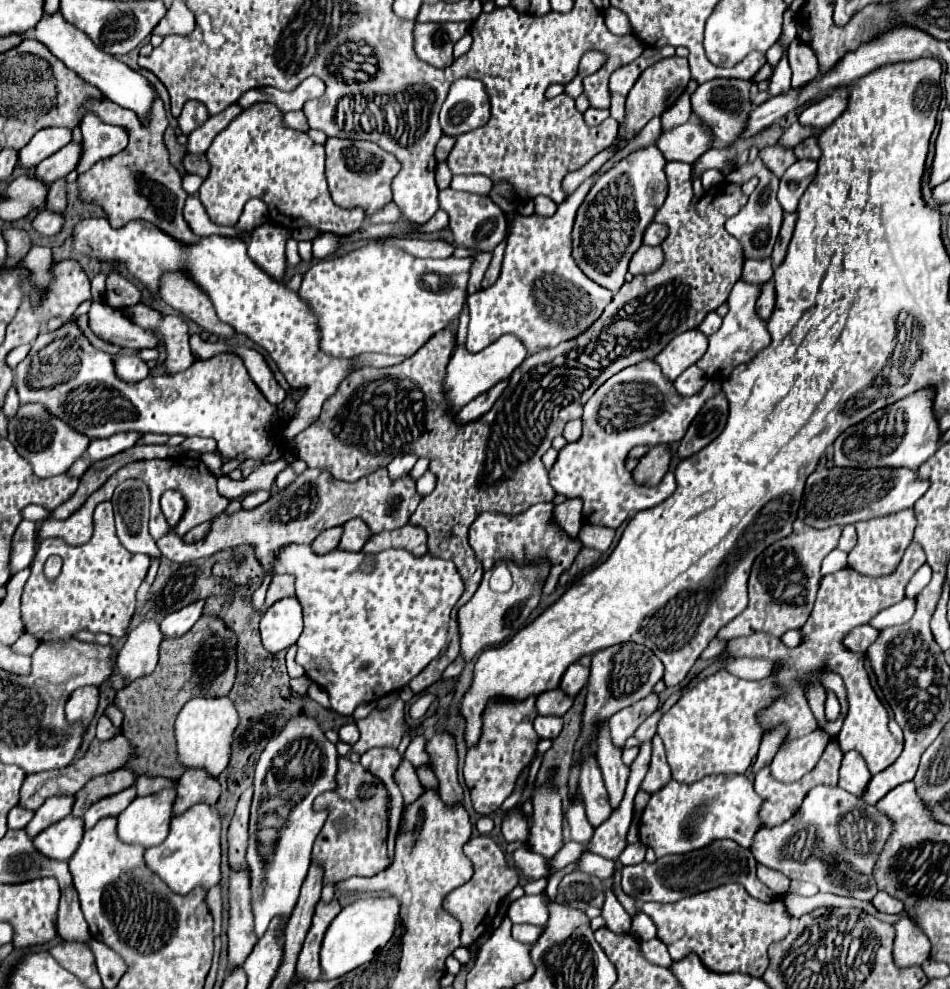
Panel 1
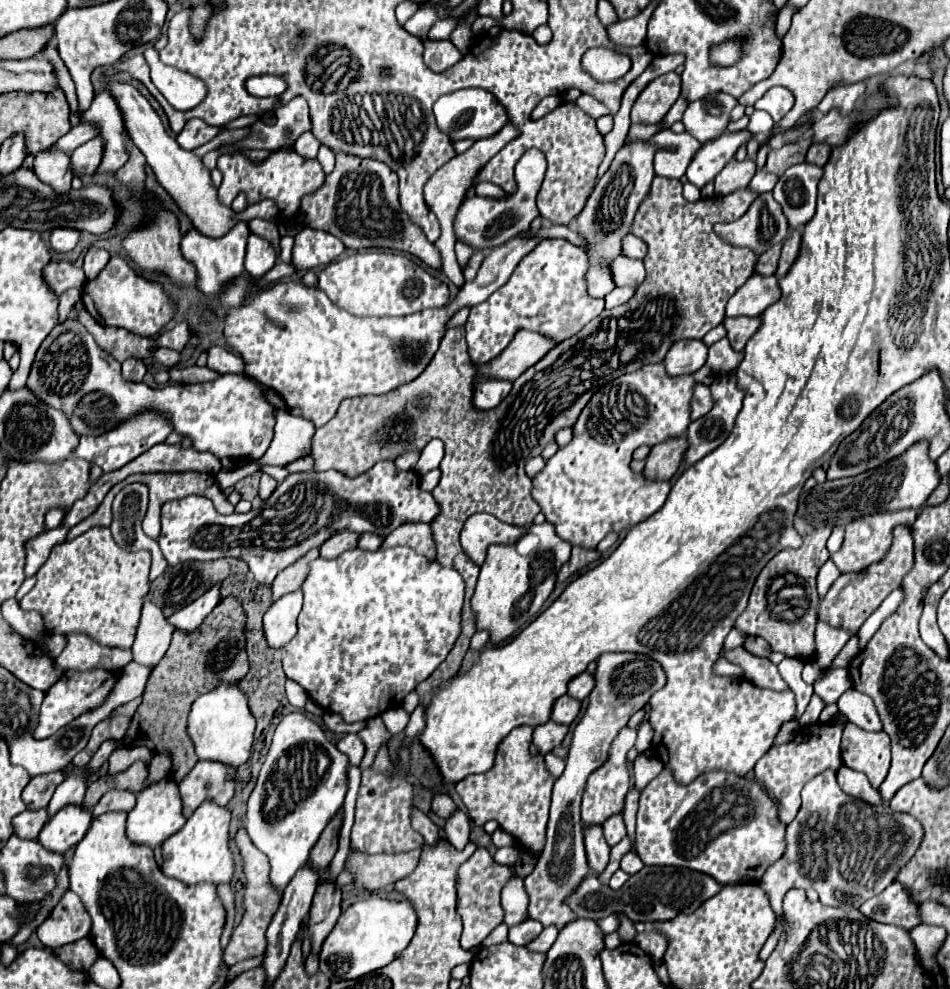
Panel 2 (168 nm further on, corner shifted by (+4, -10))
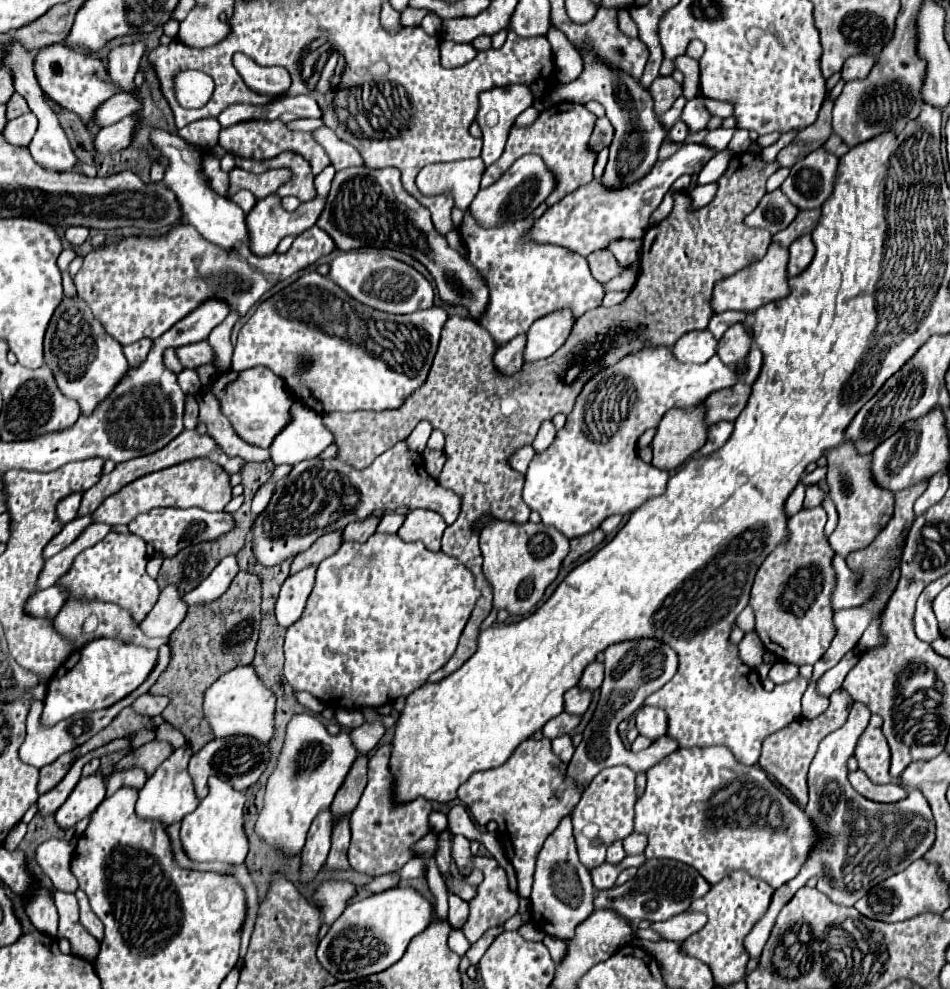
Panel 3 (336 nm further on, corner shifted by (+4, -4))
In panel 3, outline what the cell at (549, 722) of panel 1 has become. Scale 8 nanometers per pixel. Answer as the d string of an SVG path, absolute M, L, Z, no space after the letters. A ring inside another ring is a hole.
M561 712L561 714L555 716L553 720L549 720L549 722L541 728L541 732L543 732L543 736L547 736L549 740L553 740L553 738L557 738L557 736L569 734L579 722L581 722L579 716L571 716L571 714L567 714L567 712Z

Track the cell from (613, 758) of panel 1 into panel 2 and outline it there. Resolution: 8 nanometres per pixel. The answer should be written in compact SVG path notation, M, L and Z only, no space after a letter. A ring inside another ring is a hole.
M611 816L603 824L603 836L605 836L609 846L615 846L617 842L621 842L621 838L627 836L627 830L625 830L625 824L623 824L623 816Z

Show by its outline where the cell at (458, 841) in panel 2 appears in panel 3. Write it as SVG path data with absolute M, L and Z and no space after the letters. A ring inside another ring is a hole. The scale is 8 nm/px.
M455 836L453 838L453 858L457 862L457 868L463 870L463 874L469 874L471 852L469 852L469 840L465 836Z

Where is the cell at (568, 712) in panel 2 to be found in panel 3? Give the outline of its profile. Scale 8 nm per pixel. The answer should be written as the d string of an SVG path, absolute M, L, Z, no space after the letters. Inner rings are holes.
M579 686L567 690L565 692L565 712L575 714L575 716L583 716L585 710L589 708L587 700L591 702L591 692L589 690L581 690Z

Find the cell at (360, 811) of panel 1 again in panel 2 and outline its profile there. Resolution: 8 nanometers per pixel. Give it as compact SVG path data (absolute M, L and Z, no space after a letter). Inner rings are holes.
M351 852L347 858L347 870L355 874L355 884L367 890L377 890L387 884L409 876L417 866L419 856L383 856L383 854L359 854Z

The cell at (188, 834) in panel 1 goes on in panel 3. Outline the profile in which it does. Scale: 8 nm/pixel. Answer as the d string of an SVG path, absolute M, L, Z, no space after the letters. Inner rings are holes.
M217 776L209 778L209 794L199 802L197 810L187 814L181 822L181 846L189 860L193 862L225 862L243 864L249 844L243 832L243 806L245 794L233 790L227 782Z

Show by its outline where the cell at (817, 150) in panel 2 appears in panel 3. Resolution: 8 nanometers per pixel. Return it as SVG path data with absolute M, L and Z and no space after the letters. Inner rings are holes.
M829 136L829 140L823 144L823 150L827 150L827 152L831 152L831 154L835 154L837 158L841 158L847 150L849 150L849 146L839 138L839 136Z

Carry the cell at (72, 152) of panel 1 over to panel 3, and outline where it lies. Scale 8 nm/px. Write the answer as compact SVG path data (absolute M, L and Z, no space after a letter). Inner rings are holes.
M127 116L113 126L101 128L93 138L93 146L99 154L115 154L127 148L133 140L133 118Z

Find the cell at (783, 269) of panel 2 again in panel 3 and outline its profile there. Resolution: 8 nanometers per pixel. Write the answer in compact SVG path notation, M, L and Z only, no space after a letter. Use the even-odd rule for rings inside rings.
M803 234L801 238L797 238L791 246L789 246L789 264L787 264L787 274L789 276L797 276L801 274L801 270L805 270L809 266L809 262L813 260L815 254L815 246L811 242L809 234Z

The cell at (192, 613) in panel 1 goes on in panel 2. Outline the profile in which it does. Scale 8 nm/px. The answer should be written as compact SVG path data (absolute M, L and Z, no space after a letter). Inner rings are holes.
M215 584L213 588L209 588L209 592L205 592L205 596L197 598L193 604L187 604L185 608L181 608L181 612L175 612L173 616L169 616L169 622L175 628L181 628L185 632L193 632L195 628L199 628L203 618L219 604L219 600L221 600L219 588L221 588L221 584Z

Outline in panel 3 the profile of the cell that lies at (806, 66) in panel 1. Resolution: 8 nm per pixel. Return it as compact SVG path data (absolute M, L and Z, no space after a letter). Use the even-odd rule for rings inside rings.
M779 190L767 192L757 208L749 216L745 216L745 226L763 228L771 234L777 234L793 222L797 212L799 210L785 198L785 194L781 194Z

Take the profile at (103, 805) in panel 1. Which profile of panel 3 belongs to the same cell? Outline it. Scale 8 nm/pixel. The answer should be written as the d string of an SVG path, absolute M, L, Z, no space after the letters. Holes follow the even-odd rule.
M135 768L135 770L121 770L121 772L115 772L107 778L107 796L113 796L119 788L127 786L127 788L143 788L143 784L147 782L147 776L143 770Z

